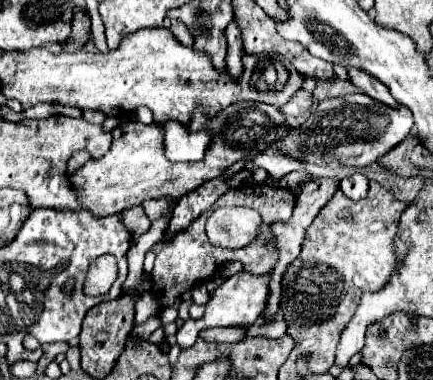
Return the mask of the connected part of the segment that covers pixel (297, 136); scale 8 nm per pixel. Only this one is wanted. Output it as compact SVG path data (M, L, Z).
M358 92L322 100L318 108L306 118L306 122L298 128L290 128L288 134L272 146L272 150L282 152L294 160L314 162L320 166L328 166L334 160L342 164L350 160L354 168L364 168L398 146L410 134L412 126L412 114L404 106L398 106L394 110Z

